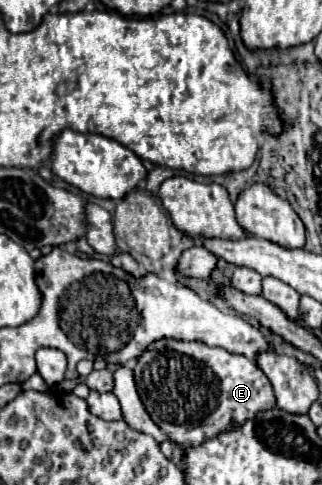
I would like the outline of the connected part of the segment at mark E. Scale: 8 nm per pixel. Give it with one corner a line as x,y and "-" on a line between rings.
170,338
152,342
138,358
134,378
138,394
150,418
168,434
172,442
178,444
178,448
186,444
202,444
206,438
216,436
232,424
242,424
246,418
252,418
258,412
276,406
272,384
254,360
248,360
240,354
232,354
224,348
206,346
204,342
182,342

